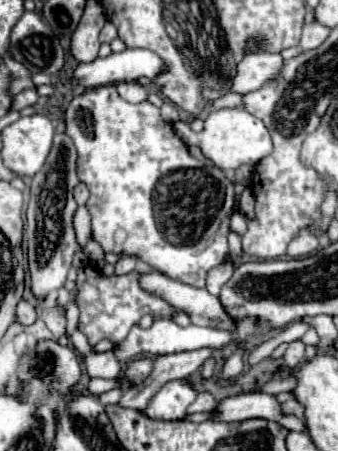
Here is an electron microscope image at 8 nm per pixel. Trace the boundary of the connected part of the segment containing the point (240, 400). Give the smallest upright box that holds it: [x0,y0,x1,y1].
[214,392,306,432]

